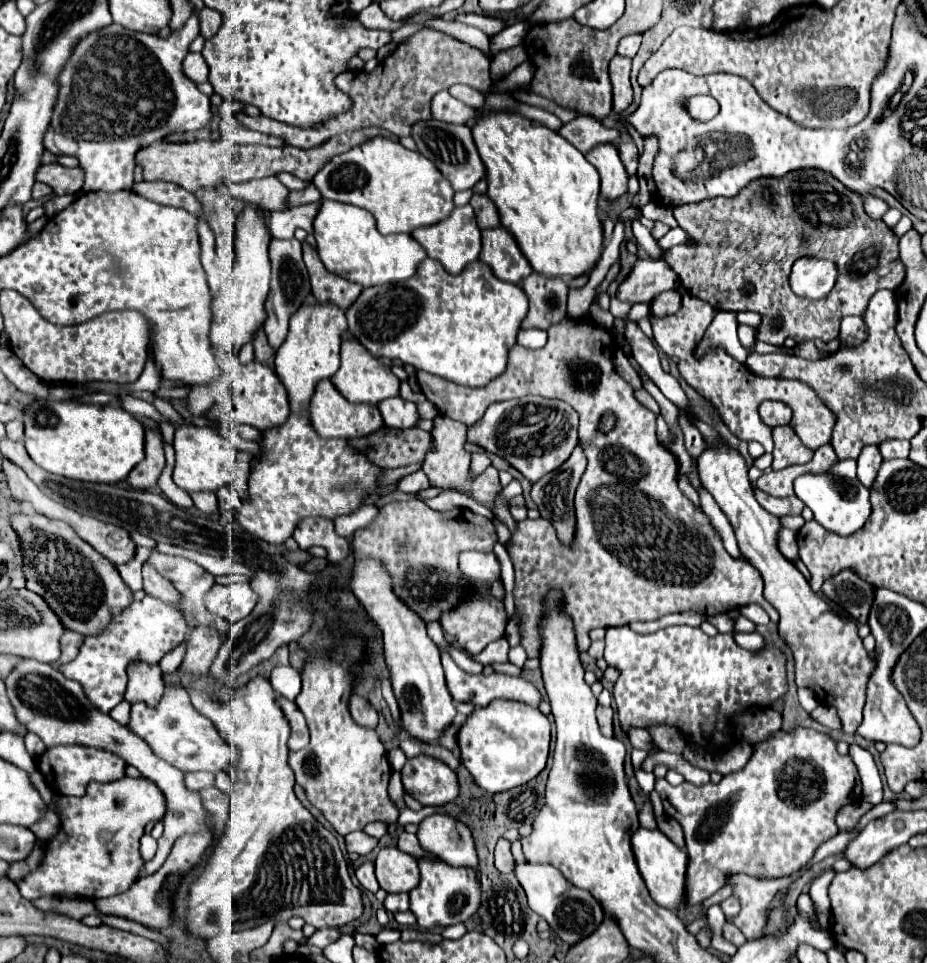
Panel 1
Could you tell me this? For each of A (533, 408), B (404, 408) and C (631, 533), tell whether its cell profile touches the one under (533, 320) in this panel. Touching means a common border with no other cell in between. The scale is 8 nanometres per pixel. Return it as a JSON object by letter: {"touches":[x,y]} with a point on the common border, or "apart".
{"A":"apart","B":"apart","C":{"touches":[557,323]}}

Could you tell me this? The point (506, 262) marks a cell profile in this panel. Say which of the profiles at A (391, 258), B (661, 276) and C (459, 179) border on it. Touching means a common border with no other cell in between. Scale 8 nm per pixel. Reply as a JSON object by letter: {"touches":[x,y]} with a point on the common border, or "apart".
{"A":"apart","B":"apart","C":"apart"}

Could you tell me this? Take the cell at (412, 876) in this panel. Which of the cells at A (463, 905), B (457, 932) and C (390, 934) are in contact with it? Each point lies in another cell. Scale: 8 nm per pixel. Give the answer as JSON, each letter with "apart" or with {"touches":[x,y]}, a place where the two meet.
{"A":{"touches":[419,876]},"B":"apart","C":"apart"}

